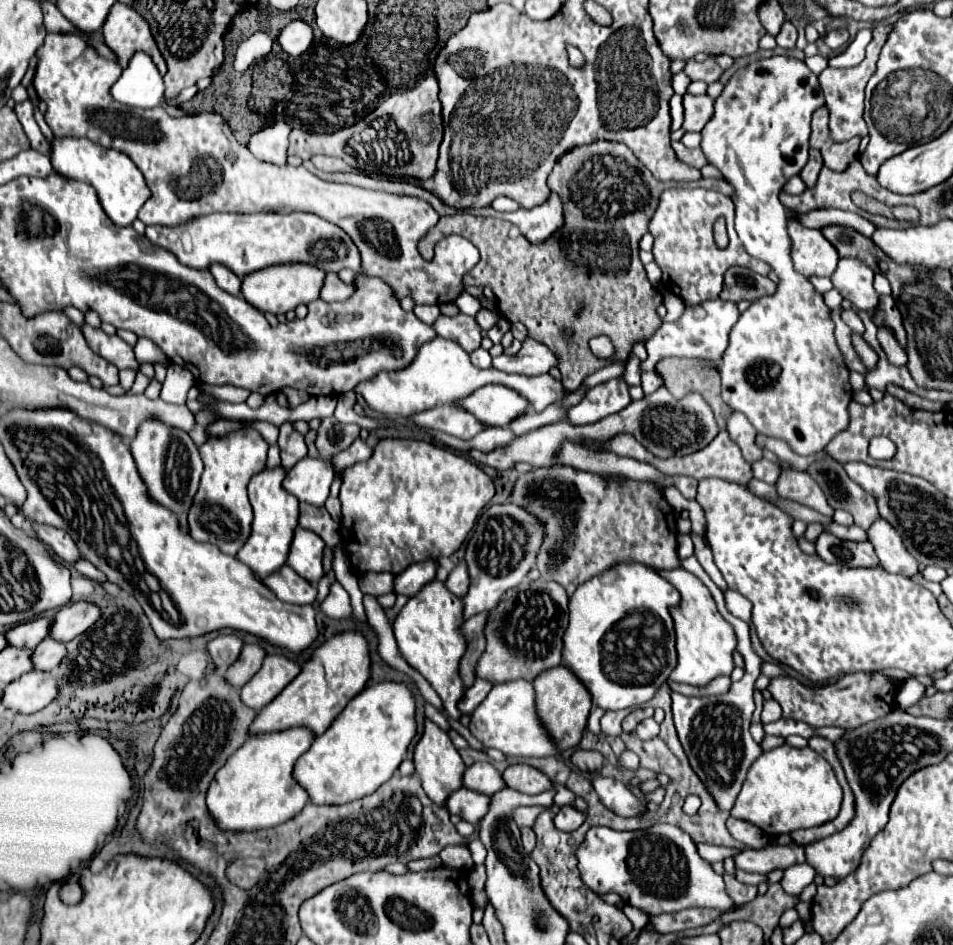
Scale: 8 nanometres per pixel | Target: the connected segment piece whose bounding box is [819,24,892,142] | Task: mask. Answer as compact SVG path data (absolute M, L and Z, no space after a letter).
M892 24L873 26L873 40L869 42L867 56L859 66L855 66L855 68L825 68L819 74L819 82L821 82L823 94L825 94L825 104L827 104L829 114L831 114L829 116L829 132L831 132L831 138L835 142L845 142L845 140L851 140L853 136L865 136L867 134L867 124L863 120L863 90L865 90L867 80L871 78L871 74L875 70L879 50L886 42L891 26Z

